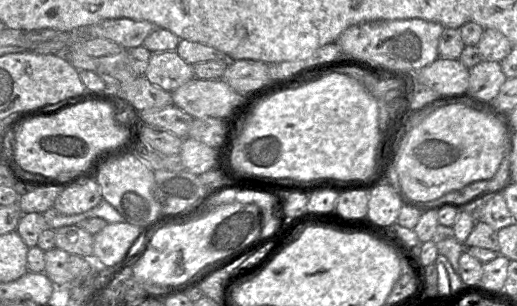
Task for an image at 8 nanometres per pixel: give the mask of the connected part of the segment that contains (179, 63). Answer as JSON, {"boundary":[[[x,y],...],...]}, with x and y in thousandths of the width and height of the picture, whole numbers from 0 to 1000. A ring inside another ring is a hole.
{"boundary":[[[337,163],[294,173],[279,248],[294,275],[333,301],[375,255],[375,232],[373,212]]]}

